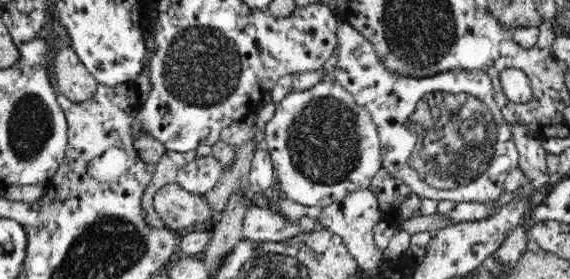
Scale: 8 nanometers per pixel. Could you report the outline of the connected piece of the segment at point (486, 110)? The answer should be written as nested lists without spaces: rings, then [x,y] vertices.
[[[350,23],[338,27],[339,57],[334,68],[335,81],[354,95],[360,107],[372,117],[381,144],[381,168],[394,180],[401,180],[420,198],[488,202],[498,200],[505,191],[508,173],[519,164],[511,124],[504,118],[495,99],[493,81],[479,70],[454,69],[432,77],[405,76],[382,63],[374,43]]]

